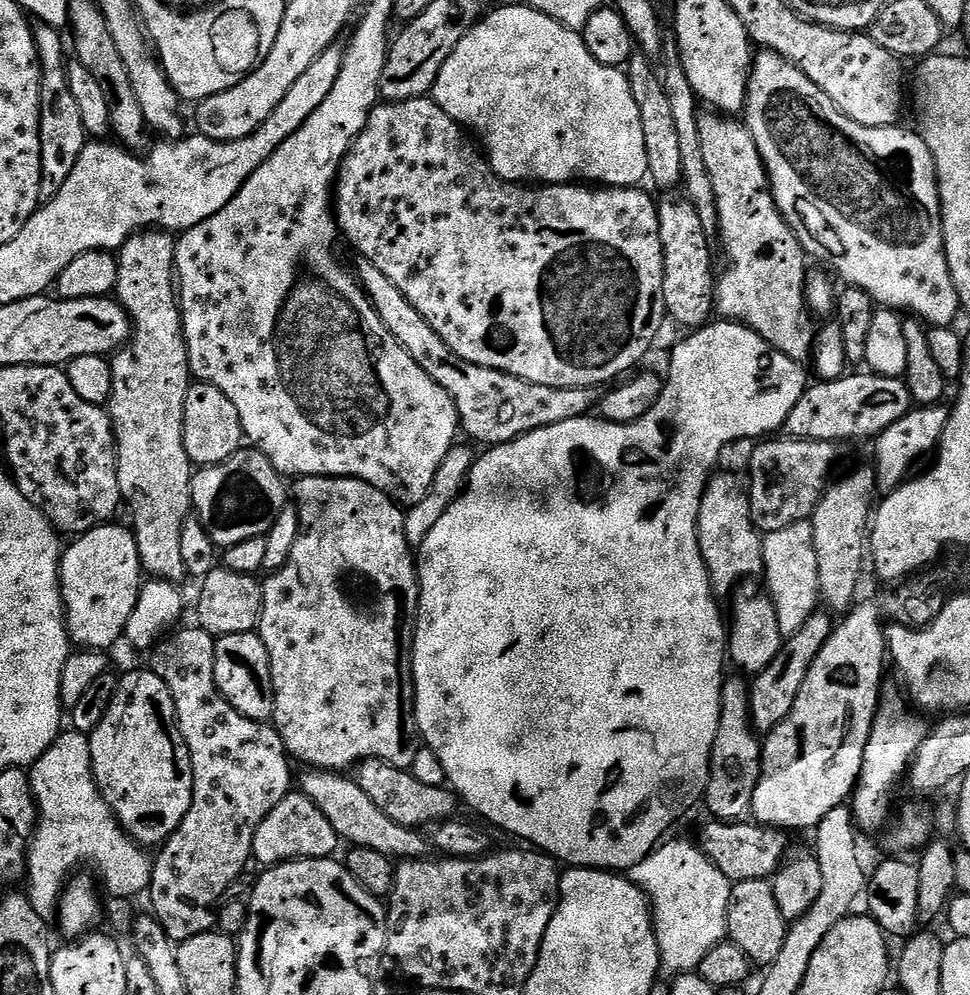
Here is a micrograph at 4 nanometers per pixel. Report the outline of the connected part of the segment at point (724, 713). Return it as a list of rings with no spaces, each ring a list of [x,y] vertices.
[[[729,675],[724,682],[720,699],[718,734],[714,738],[708,767],[708,788],[703,795],[706,804],[708,800],[711,815],[725,822],[740,822],[749,815],[754,790],[760,781],[762,740],[756,729],[752,727],[750,698],[748,697],[750,684],[743,675],[735,675]]]

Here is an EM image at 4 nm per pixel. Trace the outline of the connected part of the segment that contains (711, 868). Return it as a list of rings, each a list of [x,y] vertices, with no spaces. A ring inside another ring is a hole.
[[[672,840],[661,843],[641,864],[630,869],[630,879],[648,896],[652,905],[652,919],[656,921],[656,937],[660,947],[660,962],[665,973],[675,978],[699,969],[702,958],[711,948],[725,943],[728,934],[728,907],[732,893],[732,881],[706,858],[699,843],[688,840]]]

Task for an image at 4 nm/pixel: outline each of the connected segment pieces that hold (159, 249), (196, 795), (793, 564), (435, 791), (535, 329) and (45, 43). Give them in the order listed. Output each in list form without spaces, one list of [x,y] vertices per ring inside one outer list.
[[[141,230],[128,237],[116,256],[118,266],[118,282],[116,283],[115,299],[124,307],[126,314],[132,319],[132,334],[127,344],[119,349],[111,357],[112,365],[112,399],[106,405],[106,411],[112,421],[112,433],[116,435],[116,469],[118,470],[118,486],[120,487],[120,499],[123,507],[128,507],[132,515],[130,527],[136,534],[138,542],[138,554],[140,555],[141,569],[149,577],[157,580],[179,582],[188,576],[186,566],[182,562],[182,530],[184,521],[189,519],[192,506],[192,478],[194,465],[188,459],[186,446],[184,445],[184,407],[186,406],[186,394],[193,379],[192,372],[188,369],[188,347],[184,341],[184,323],[180,317],[180,301],[178,299],[178,285],[176,283],[176,240],[164,230]]]
[[[193,626],[193,628],[184,628],[181,632],[173,631],[167,638],[160,640],[154,648],[151,649],[152,664],[150,670],[154,674],[158,674],[158,678],[162,678],[166,682],[166,686],[170,686],[170,694],[174,698],[174,706],[176,707],[176,724],[180,727],[182,738],[186,742],[186,746],[190,750],[190,762],[194,770],[194,790],[192,791],[192,801],[190,802],[190,810],[186,814],[186,818],[182,818],[182,822],[178,826],[175,834],[167,840],[159,849],[160,857],[155,857],[152,865],[152,887],[150,889],[150,897],[152,896],[152,908],[156,921],[162,926],[162,930],[166,930],[166,934],[170,934],[170,938],[174,941],[189,940],[203,932],[211,932],[216,928],[216,912],[214,909],[224,899],[224,895],[228,892],[228,887],[237,883],[241,879],[240,876],[247,866],[248,860],[253,859],[252,843],[254,842],[254,834],[258,830],[258,826],[266,818],[266,814],[270,814],[270,810],[274,810],[274,806],[278,806],[278,802],[282,802],[282,798],[286,798],[293,791],[294,776],[292,780],[292,768],[290,757],[284,750],[284,743],[279,732],[271,723],[251,720],[242,714],[238,714],[238,710],[234,710],[234,706],[230,706],[230,702],[226,702],[226,698],[216,689],[216,679],[214,678],[214,650],[216,649],[217,637],[212,636],[204,628]]]
[[[803,520],[785,530],[767,533],[763,541],[764,582],[778,611],[779,630],[787,638],[802,628],[807,618],[817,611],[820,602],[813,526],[811,521]]]
[[[361,760],[354,769],[354,779],[362,794],[370,797],[370,802],[374,802],[374,806],[378,806],[386,818],[394,818],[394,822],[407,828],[424,830],[424,827],[427,829],[457,815],[458,797],[455,792],[444,786],[426,786],[418,782],[411,771],[395,768],[384,760]]]
[[[431,98],[377,103],[369,112],[366,126],[356,135],[356,141],[352,143],[352,149],[342,162],[340,173],[336,175],[334,215],[336,227],[342,233],[343,239],[345,236],[361,252],[359,255],[363,259],[378,266],[378,270],[382,270],[382,274],[386,274],[386,278],[394,282],[406,302],[410,302],[410,306],[418,310],[418,314],[430,324],[430,330],[434,330],[434,334],[438,334],[438,338],[442,338],[442,342],[450,350],[454,350],[458,358],[474,362],[474,366],[486,366],[514,378],[522,378],[531,384],[555,388],[596,388],[631,373],[637,367],[635,364],[644,355],[652,352],[654,334],[658,334],[658,326],[662,326],[666,319],[664,251],[658,230],[657,201],[652,200],[651,194],[643,192],[645,189],[640,186],[610,188],[581,186],[576,182],[525,186],[520,182],[501,180],[488,167],[487,159],[478,151],[477,145],[472,145],[467,138],[469,139],[465,129]]]
[[[37,23],[32,30],[34,46],[40,63],[40,157],[42,158],[42,170],[40,171],[40,199],[47,202],[55,198],[58,190],[66,186],[66,178],[74,171],[74,165],[78,162],[78,154],[82,154],[84,145],[89,143],[90,137],[82,126],[82,114],[74,103],[74,94],[68,89],[68,64],[64,60],[64,48],[66,52],[66,40],[62,37],[61,29],[52,28],[49,24]]]

